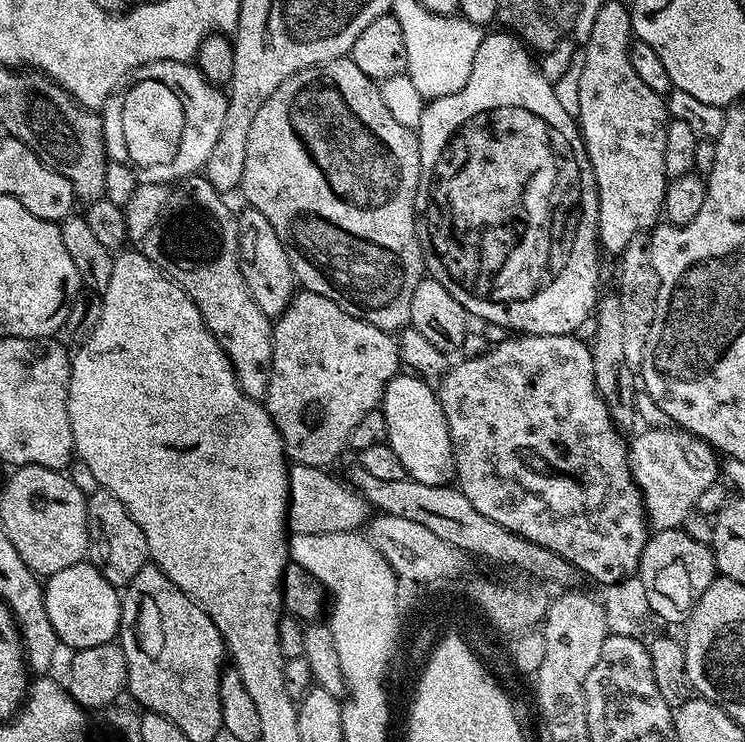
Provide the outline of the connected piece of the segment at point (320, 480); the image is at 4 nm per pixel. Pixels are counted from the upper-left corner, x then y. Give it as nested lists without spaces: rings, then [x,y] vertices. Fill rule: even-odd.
[[[292,464],[288,470],[288,518],[286,528],[289,533],[334,534],[335,532],[355,532],[363,529],[370,520],[370,505],[351,484],[331,476],[331,471]]]

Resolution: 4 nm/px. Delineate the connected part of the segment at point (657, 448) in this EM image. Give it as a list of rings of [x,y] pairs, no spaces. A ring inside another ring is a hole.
[[[645,427],[643,431],[637,431],[637,436],[631,437],[628,467],[644,496],[644,515],[653,529],[679,528],[694,511],[702,490],[717,483],[722,472],[721,461],[712,445],[693,436],[691,432],[685,432],[683,428]]]

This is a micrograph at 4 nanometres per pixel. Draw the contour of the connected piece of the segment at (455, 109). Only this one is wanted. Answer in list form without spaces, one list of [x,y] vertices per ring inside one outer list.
[[[507,30],[488,32],[474,54],[470,78],[458,94],[446,94],[425,103],[420,119],[420,185],[416,191],[416,233],[424,251],[424,267],[431,279],[442,282],[458,302],[467,310],[469,317],[480,319],[484,324],[497,324],[516,334],[530,336],[571,336],[579,333],[584,323],[589,323],[598,304],[600,288],[600,256],[598,247],[598,210],[596,179],[590,166],[590,158],[584,149],[577,121],[562,110],[553,83],[548,81],[532,61],[533,53],[523,40]]]

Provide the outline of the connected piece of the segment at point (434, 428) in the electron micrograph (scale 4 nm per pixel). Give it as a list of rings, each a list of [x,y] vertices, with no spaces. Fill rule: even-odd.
[[[398,374],[386,386],[382,411],[386,418],[388,439],[386,443],[398,454],[409,480],[417,480],[426,486],[452,484],[456,463],[452,461],[452,443],[446,414],[440,405],[435,387],[427,379],[415,374]]]

